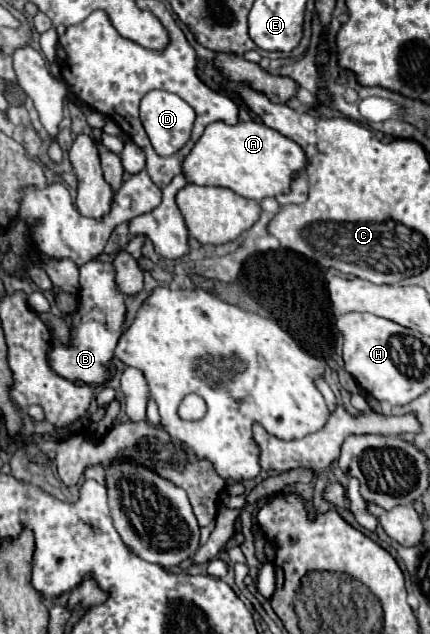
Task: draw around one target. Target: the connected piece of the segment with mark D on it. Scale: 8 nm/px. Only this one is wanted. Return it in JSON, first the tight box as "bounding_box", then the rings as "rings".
{"bounding_box":[141,90,195,156],"rings":[[[151,90],[141,100],[141,122],[145,126],[145,132],[147,132],[153,148],[155,148],[155,152],[159,156],[173,156],[191,138],[191,130],[193,130],[193,122],[195,122],[195,110],[191,106],[187,106],[187,102],[183,102],[183,98],[179,98],[177,94],[171,94],[165,90]]]}

